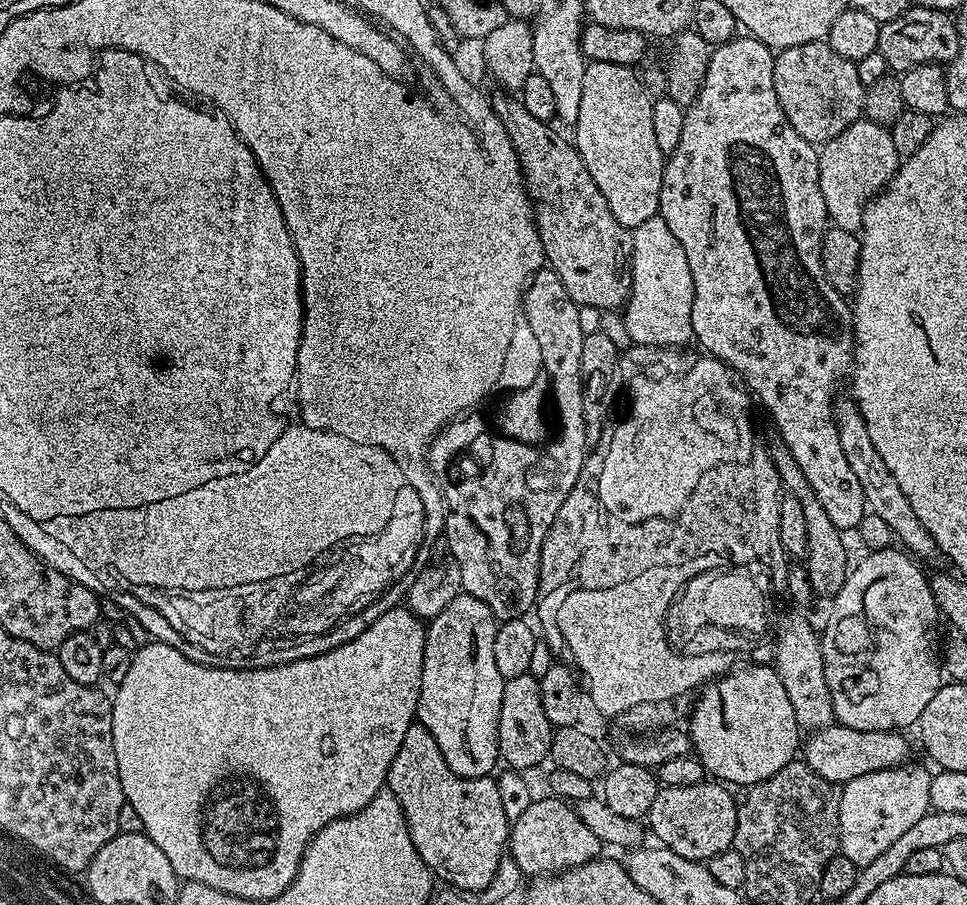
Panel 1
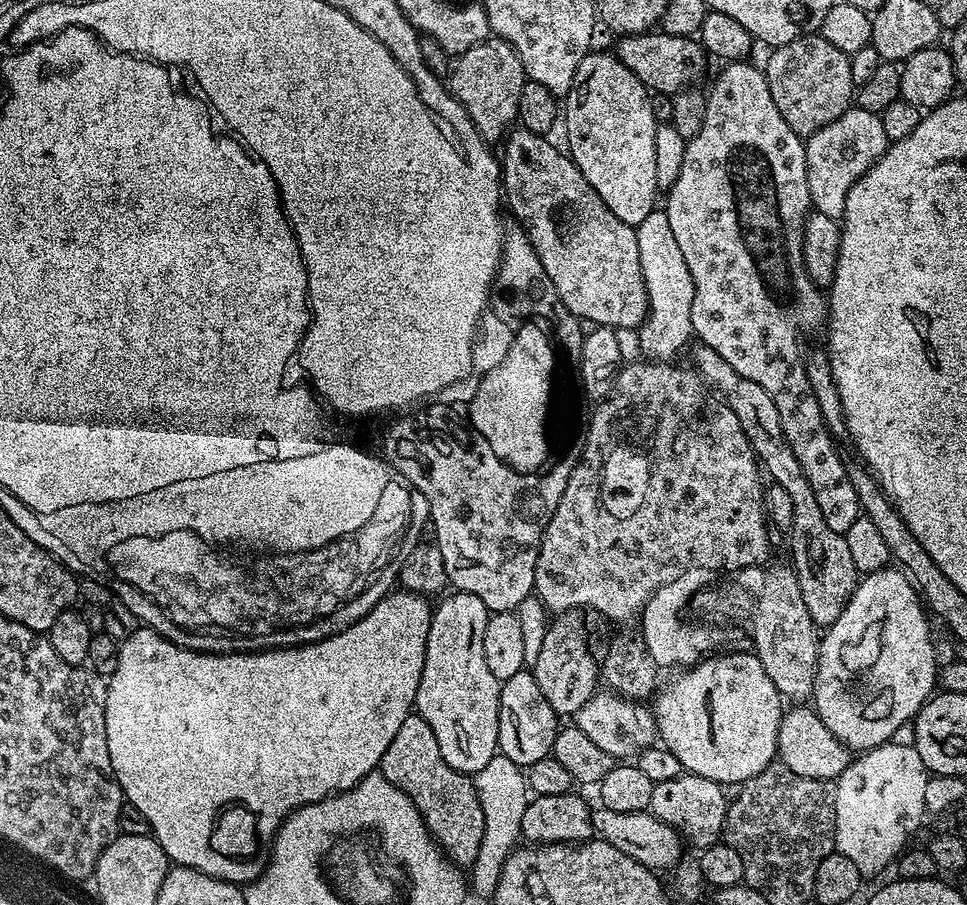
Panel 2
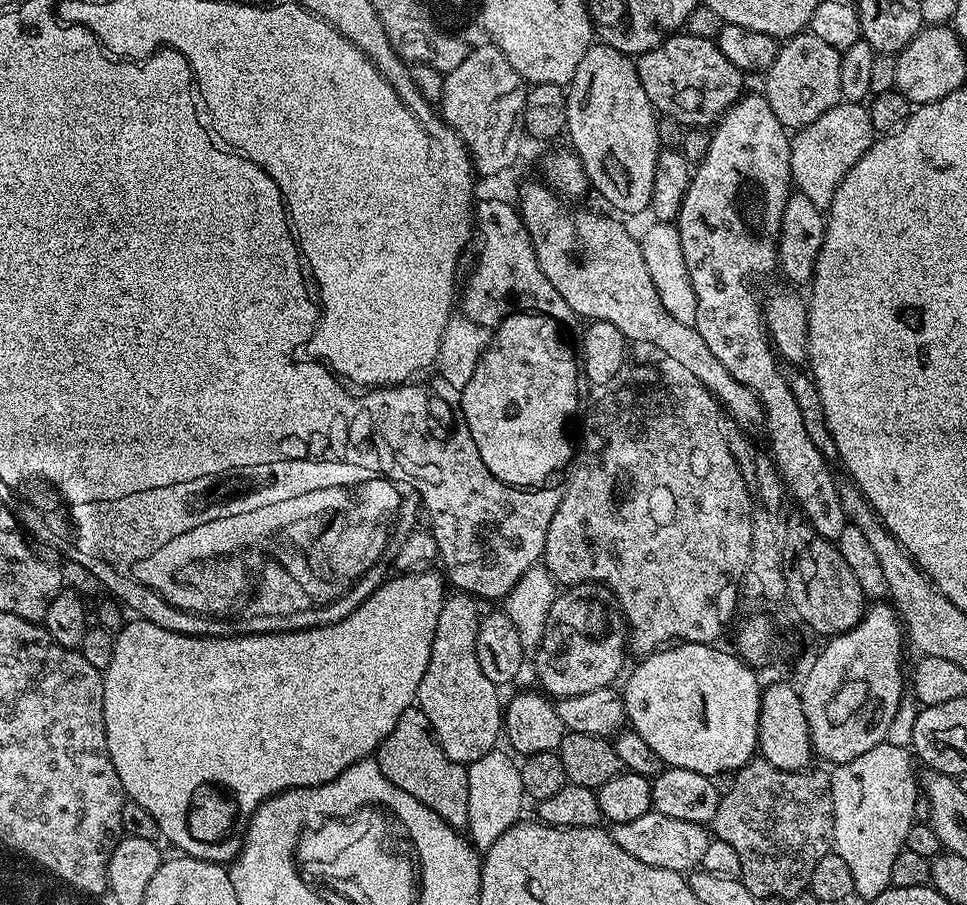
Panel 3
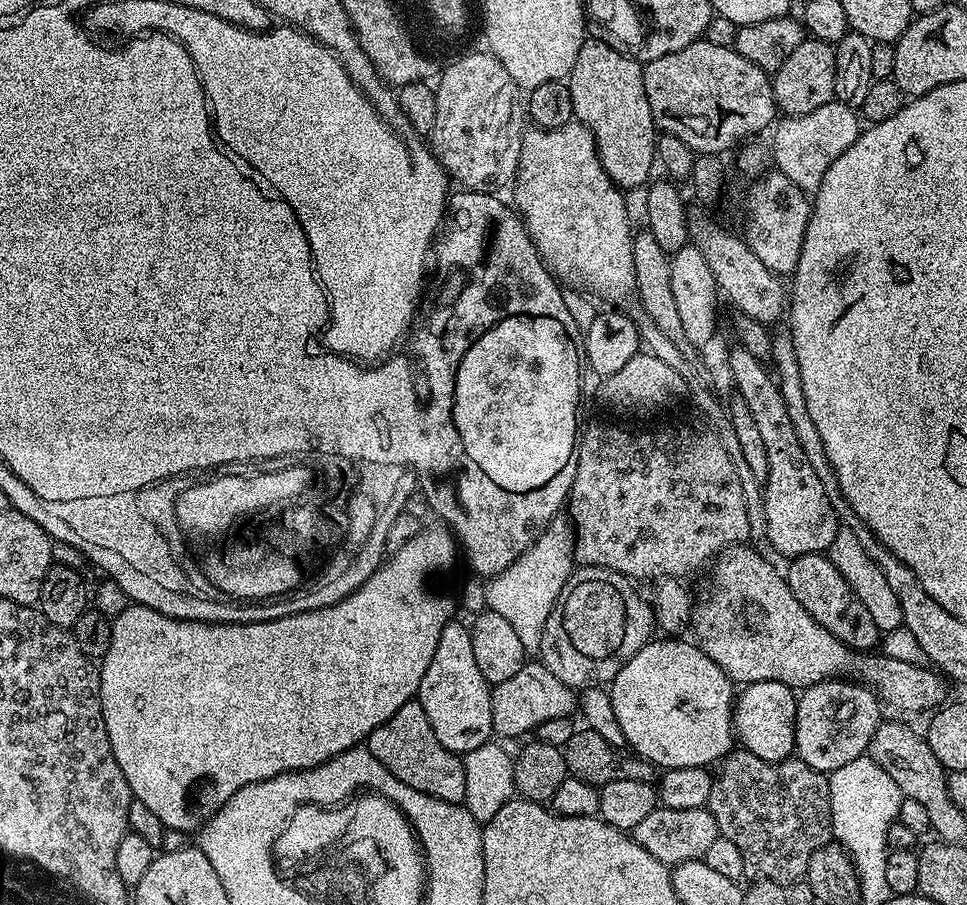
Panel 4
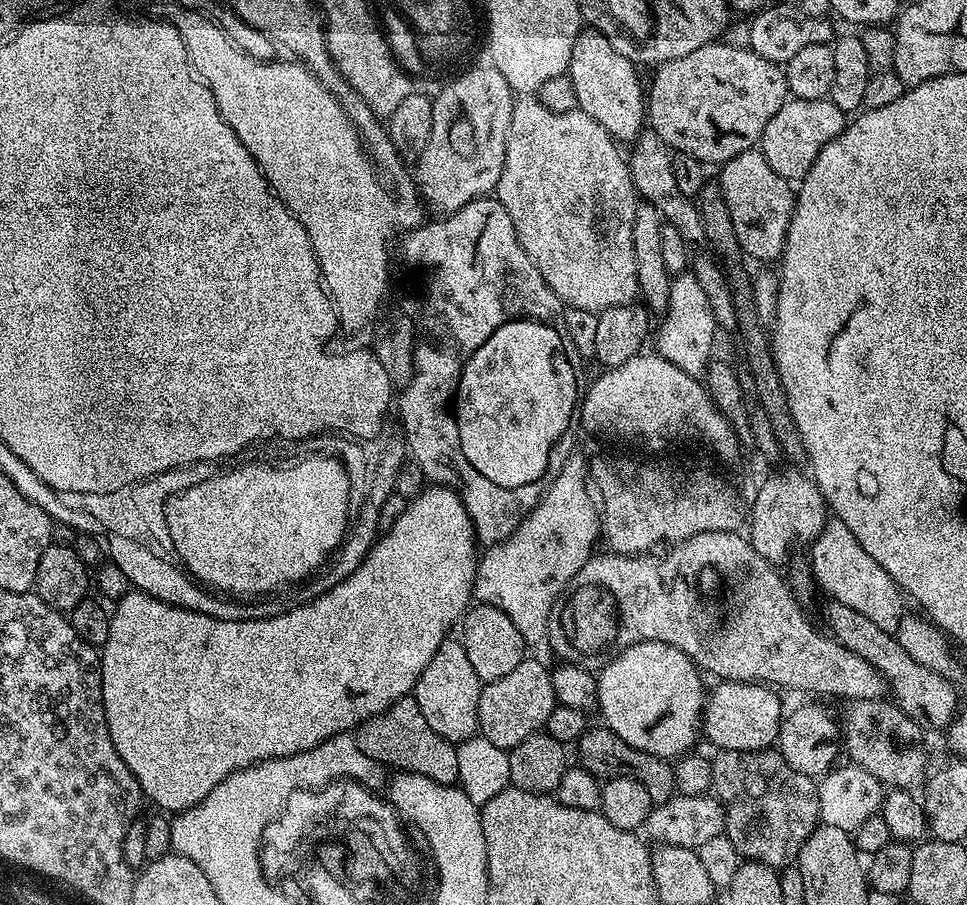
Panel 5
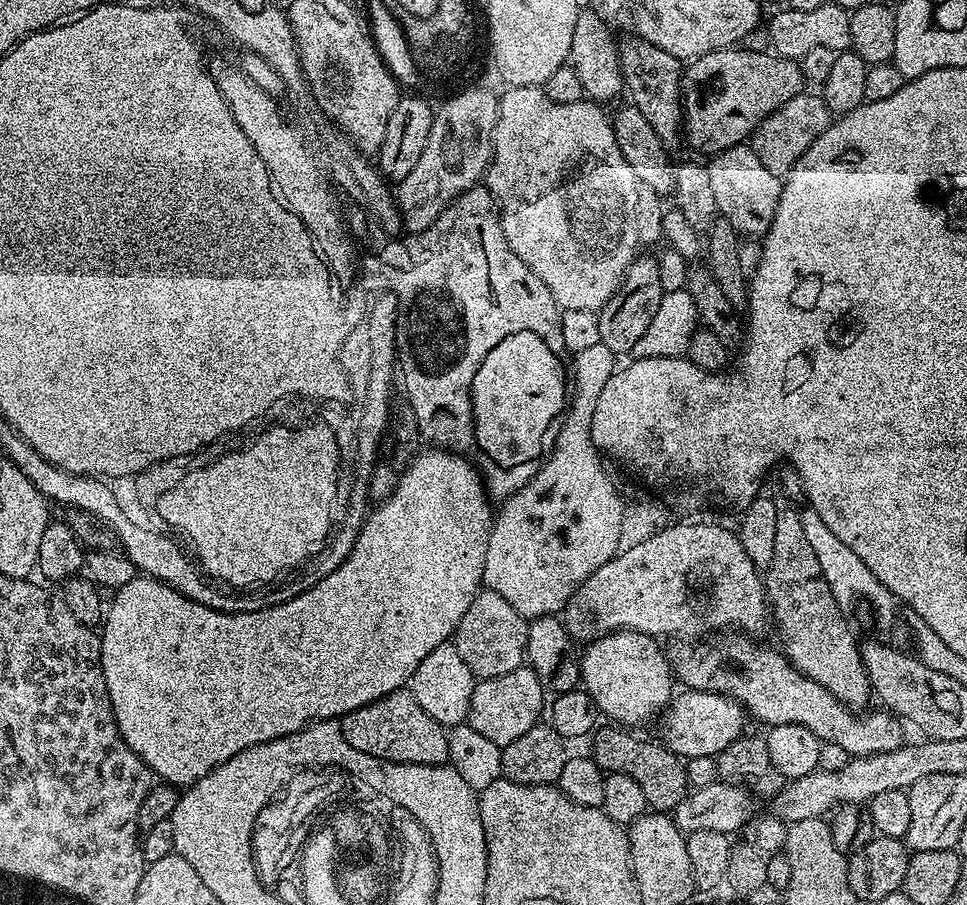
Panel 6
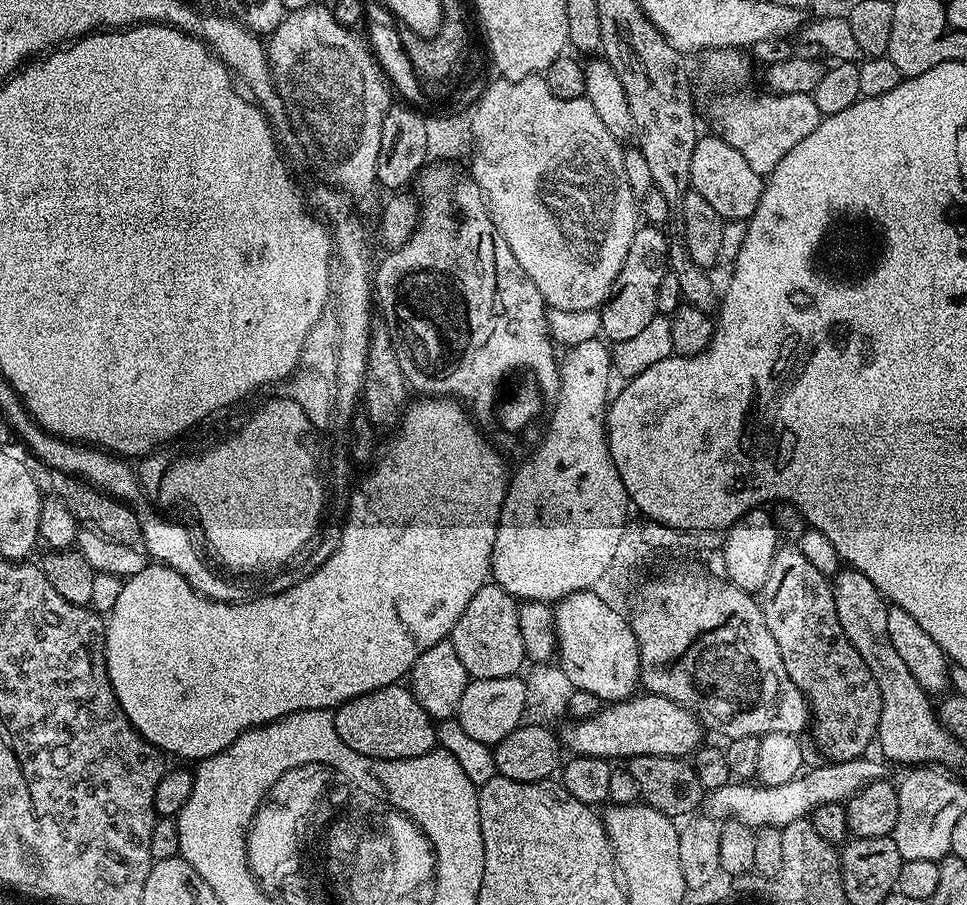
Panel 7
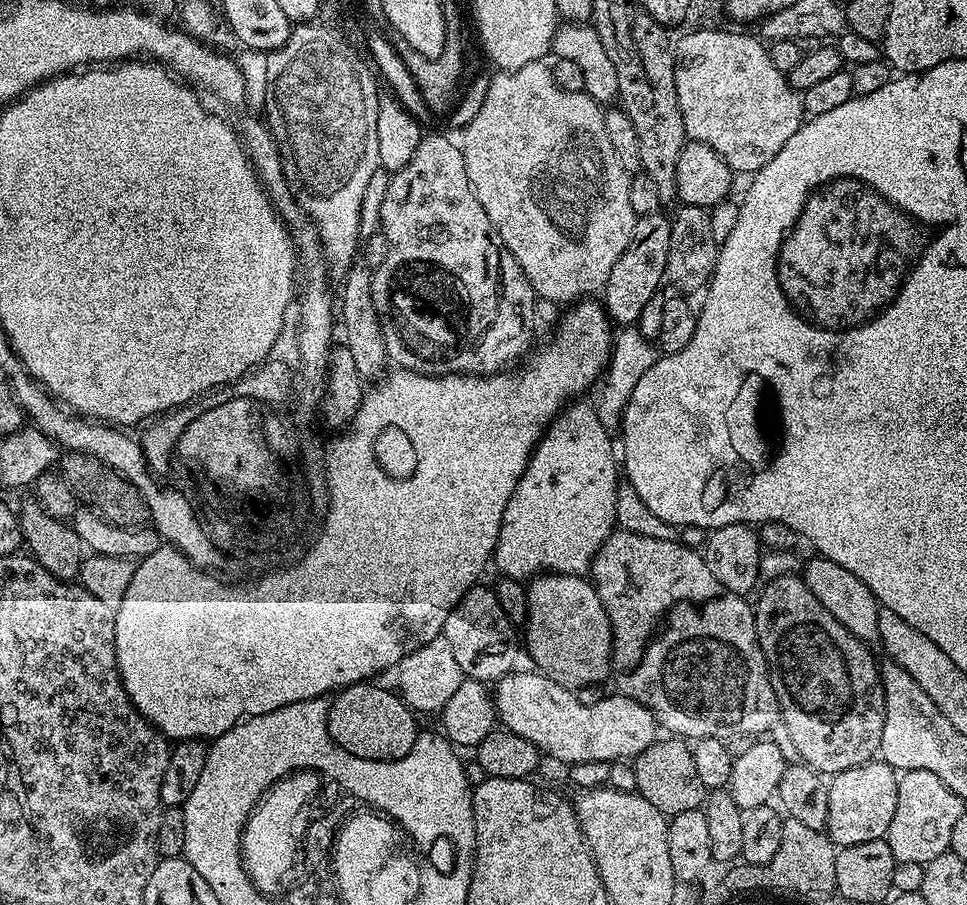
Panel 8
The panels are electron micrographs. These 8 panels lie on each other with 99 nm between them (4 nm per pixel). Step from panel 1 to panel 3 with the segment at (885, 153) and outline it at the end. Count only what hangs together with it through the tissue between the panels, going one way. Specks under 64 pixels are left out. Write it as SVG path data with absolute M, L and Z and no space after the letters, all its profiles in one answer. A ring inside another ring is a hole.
M841 102L826 110L822 118L814 118L814 122L799 129L791 137L792 179L799 195L810 198L814 206L827 210L842 178L856 165L858 158L866 154L872 145L874 133L867 107L860 102Z

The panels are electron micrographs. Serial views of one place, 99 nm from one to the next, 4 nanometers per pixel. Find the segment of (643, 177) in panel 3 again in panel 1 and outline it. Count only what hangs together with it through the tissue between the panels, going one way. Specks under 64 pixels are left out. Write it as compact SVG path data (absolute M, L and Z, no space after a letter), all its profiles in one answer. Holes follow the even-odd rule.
M588 62L585 63L584 73L582 74L582 102L578 105L578 122L574 125L574 143L576 151L579 152L586 170L590 170L590 178L594 178L594 186L602 190L602 198L606 198L606 206L610 206L610 214L622 222L622 226L629 230L634 230L642 226L652 216L657 215L660 210L660 191L662 190L662 174L664 173L664 161L666 153L658 146L658 141L654 138L654 118L652 117L653 99L644 88L644 83L640 81L639 75L631 67L626 65L615 65L611 62Z

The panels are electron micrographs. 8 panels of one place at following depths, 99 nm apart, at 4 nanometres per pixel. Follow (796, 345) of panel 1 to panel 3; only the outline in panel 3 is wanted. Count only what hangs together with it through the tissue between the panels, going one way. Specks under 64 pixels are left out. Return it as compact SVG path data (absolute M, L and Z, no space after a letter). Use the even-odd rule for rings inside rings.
M763 94L741 96L711 129L709 149L695 165L686 198L682 198L682 210L676 215L674 223L682 242L682 258L686 258L686 270L694 286L694 298L698 298L698 314L694 326L698 334L702 334L702 342L710 346L714 358L718 358L718 362L722 362L722 366L726 366L726 370L730 370L738 382L756 392L764 411L762 428L763 431L768 431L768 444L772 447L770 455L784 480L787 495L796 499L798 512L822 538L836 542L846 525L842 502L839 501L838 480L832 477L832 472L828 469L828 456L822 448L820 452L819 446L808 433L810 424L804 420L798 402L794 402L794 394L778 363L768 329L764 327L761 301L758 296L756 300L751 286L747 284L751 276L777 271L777 237L763 236L760 232L776 234L780 231L780 220L794 188L791 157L789 129L778 122L774 110L770 110L767 98Z

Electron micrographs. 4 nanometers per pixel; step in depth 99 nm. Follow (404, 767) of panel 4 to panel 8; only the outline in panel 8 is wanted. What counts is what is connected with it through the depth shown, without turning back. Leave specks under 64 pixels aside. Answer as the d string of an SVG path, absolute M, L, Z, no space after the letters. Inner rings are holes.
M376 682L349 684L331 697L328 706L328 733L342 750L367 760L397 760L410 754L418 735L417 713L395 691L379 688Z

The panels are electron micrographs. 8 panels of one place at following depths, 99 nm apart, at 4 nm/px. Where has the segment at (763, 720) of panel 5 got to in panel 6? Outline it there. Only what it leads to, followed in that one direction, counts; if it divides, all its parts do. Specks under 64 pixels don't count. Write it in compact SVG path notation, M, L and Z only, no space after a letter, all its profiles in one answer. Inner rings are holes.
M684 690L681 693L663 713L665 716L662 740L674 754L678 754L685 761L703 756L717 757L722 750L726 750L726 746L730 746L730 742L745 735L746 710L732 697L722 696L717 692Z

